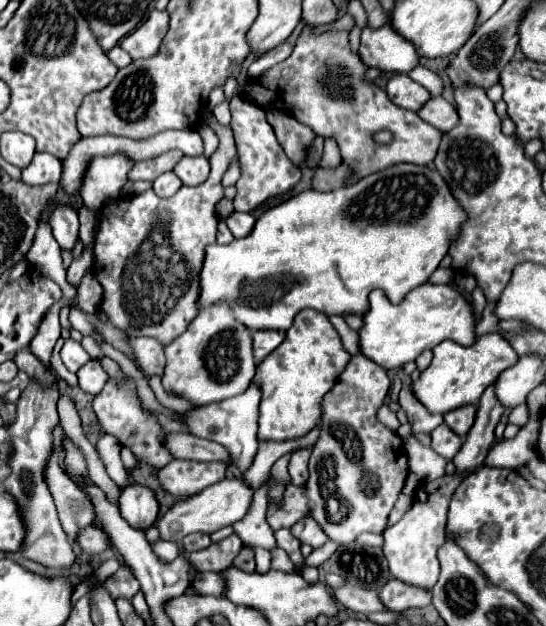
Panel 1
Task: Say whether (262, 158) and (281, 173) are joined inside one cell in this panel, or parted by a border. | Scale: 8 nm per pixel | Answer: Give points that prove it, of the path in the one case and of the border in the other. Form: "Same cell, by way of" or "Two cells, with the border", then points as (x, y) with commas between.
Same cell, by way of (264, 153), (271, 158), (274, 170)

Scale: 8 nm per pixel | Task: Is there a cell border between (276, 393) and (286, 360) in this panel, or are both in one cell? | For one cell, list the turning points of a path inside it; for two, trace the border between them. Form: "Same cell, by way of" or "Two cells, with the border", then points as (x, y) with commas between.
Same cell, by way of (277, 393), (294, 375)

